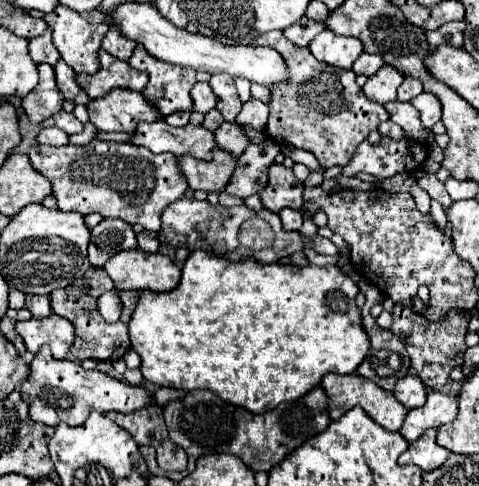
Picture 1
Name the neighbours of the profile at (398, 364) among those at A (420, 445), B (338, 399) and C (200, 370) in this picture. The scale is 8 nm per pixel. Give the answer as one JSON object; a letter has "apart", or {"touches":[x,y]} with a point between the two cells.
{"A":"apart","B":{"touches":[373,382]},"C":{"touches":[368,339]}}

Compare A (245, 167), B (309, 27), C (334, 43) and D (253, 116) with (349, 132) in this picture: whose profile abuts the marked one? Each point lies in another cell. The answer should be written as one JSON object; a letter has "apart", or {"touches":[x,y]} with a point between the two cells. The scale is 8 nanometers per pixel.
{"A":{"touches":[274,140]},"B":{"touches":[293,42]},"C":{"touches":[326,62]},"D":{"touches":[267,117]}}

